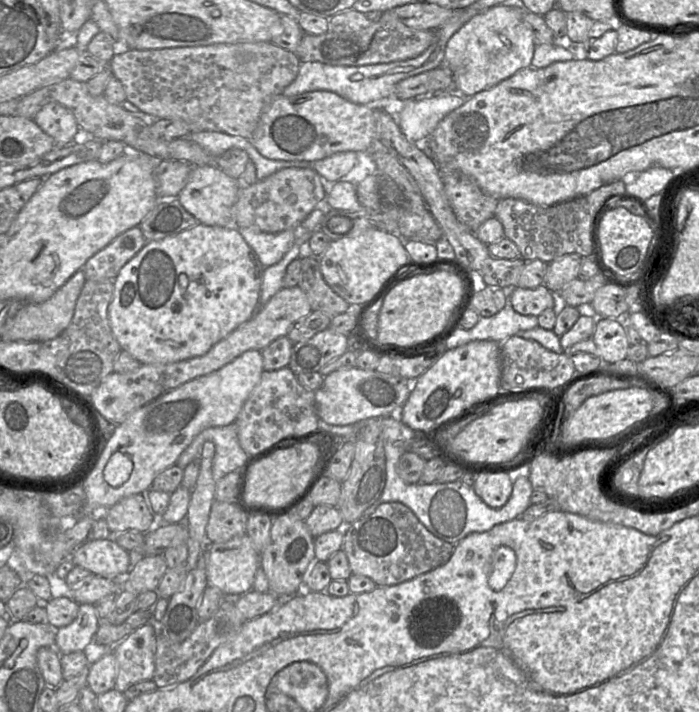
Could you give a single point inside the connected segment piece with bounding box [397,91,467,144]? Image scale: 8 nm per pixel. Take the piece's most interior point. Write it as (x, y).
(420, 116)

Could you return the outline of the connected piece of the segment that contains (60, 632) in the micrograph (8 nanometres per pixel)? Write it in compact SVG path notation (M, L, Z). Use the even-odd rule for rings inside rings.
M80 604L72 623L56 630L55 649L60 654L83 651L101 623L94 604Z

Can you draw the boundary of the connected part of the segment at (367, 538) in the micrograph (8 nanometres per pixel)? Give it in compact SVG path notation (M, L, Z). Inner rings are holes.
M385 502L370 515L344 526L345 551L352 575L371 578L376 586L395 585L445 564L453 544L433 535L414 512L401 502Z

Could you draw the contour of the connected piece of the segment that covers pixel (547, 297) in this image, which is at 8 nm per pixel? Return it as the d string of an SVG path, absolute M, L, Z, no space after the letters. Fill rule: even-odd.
M544 284L535 288L515 287L510 301L513 309L522 315L538 316L544 310L558 306L557 295Z

